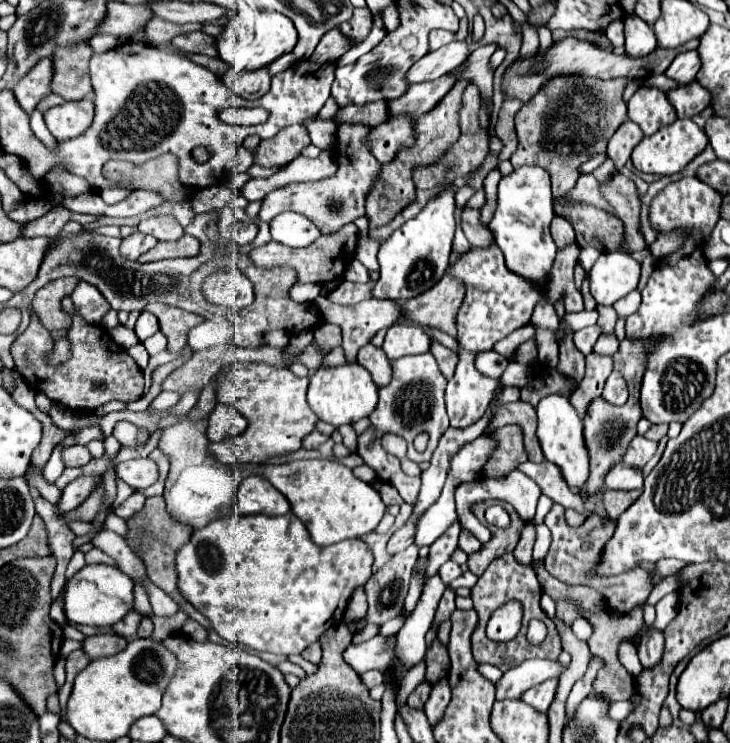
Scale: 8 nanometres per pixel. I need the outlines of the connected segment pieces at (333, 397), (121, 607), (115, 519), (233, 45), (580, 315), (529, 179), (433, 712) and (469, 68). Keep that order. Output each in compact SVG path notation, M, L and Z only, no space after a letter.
M357 362L333 366L333 368L319 368L309 376L309 390L307 402L311 410L323 420L339 428L341 424L353 424L365 416L369 416L377 406L377 384L373 382L371 374Z
M87 564L65 584L63 606L71 624L87 624L99 628L113 626L133 610L133 580L115 566Z
M110 513L107 515L103 526L104 528L107 528L107 530L113 530L113 532L117 532L119 536L123 536L123 532L127 532L126 522L118 517L115 513Z
M255 12L253 16L247 16L243 20L235 18L229 20L229 24L223 27L221 36L217 36L217 50L219 58L225 60L230 68L236 72L243 70L257 70L261 66L271 64L279 56L291 52L297 42L297 32L291 20L279 12Z
M583 310L583 312L567 312L561 320L563 320L563 324L567 324L573 332L577 332L577 330L581 330L581 328L587 328L587 326L595 326L597 324L597 310L591 310L591 312L587 312L587 310Z
M522 166L501 178L497 188L497 206L489 222L489 230L505 256L507 268L539 288L549 284L549 274L557 252L549 232L549 224L555 216L551 204L551 178L547 172L539 166Z
M445 676L433 684L431 696L425 702L425 714L433 726L435 726L435 720L439 720L439 716L443 716L449 700L451 700L451 688L449 688L449 680Z
M485 44L479 46L475 52L469 54L469 58L457 66L451 74L457 76L457 80L471 80L473 84L479 86L481 96L493 102L493 74L494 70L489 66L489 58L491 54L497 50L497 44Z

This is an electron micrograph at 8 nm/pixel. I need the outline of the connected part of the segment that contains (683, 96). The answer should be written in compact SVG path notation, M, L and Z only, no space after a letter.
M691 82L687 86L675 88L667 92L667 96L673 108L677 110L679 118L693 118L711 104L711 92L707 92L699 82Z

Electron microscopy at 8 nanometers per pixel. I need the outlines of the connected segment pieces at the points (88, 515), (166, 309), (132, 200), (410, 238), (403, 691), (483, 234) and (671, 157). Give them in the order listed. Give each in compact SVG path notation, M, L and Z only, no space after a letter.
M103 484L89 496L89 500L85 504L81 504L75 512L67 512L65 514L65 522L71 522L71 520L81 520L81 522L87 522L87 520L93 520L97 516L97 512L101 510L103 506Z
M149 304L145 310L153 312L159 318L161 332L167 336L167 350L181 352L187 346L187 334L193 326L203 322L201 316L191 314L187 310L167 306L167 304Z
M133 192L129 194L125 200L121 200L119 204L107 206L105 216L139 216L143 212L149 212L153 208L157 208L159 204L163 204L165 198L161 194L155 192Z
M445 188L443 192L433 196L413 220L405 222L381 244L379 256L377 256L381 274L373 290L375 298L409 300L427 292L427 288L435 286L443 278L449 266L449 256L451 256L453 236L457 226L455 208L457 208L455 190Z
M419 662L415 668L411 668L411 672L407 672L407 676L403 678L401 682L401 688L399 688L399 696L397 696L397 708L401 708L405 702L407 702L407 696L413 692L413 688L423 682L423 662Z
M471 208L463 210L463 214L461 214L461 228L463 228L463 232L467 234L467 238L469 238L469 242L473 246L487 248L487 246L493 244L493 236L485 228L485 224L481 222L477 210L471 210Z
M675 120L673 124L659 128L653 136L645 136L633 150L631 160L639 172L667 176L681 172L697 154L705 150L707 144L709 144L707 134L693 120Z

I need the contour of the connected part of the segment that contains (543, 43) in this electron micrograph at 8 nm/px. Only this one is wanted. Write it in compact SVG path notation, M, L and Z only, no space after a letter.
M540 25L537 27L538 35L539 35L539 47L538 53L545 53L552 43L552 32L545 26Z

